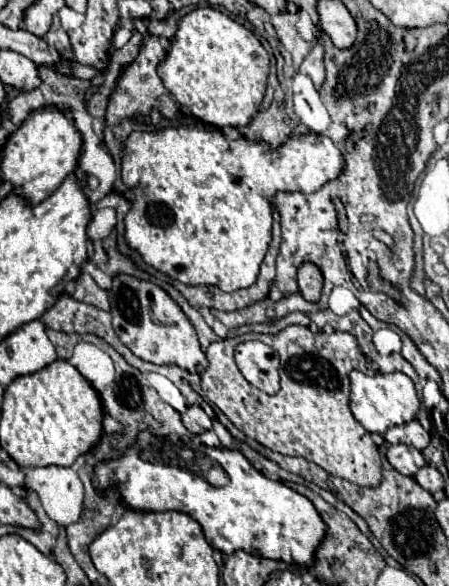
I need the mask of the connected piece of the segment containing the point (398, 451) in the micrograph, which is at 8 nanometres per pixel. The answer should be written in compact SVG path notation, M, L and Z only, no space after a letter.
M395 444L395 446L389 446L387 450L387 460L391 462L391 466L405 474L405 476L415 476L419 468L425 466L425 458L423 454L413 448L413 446L405 446L405 444Z

